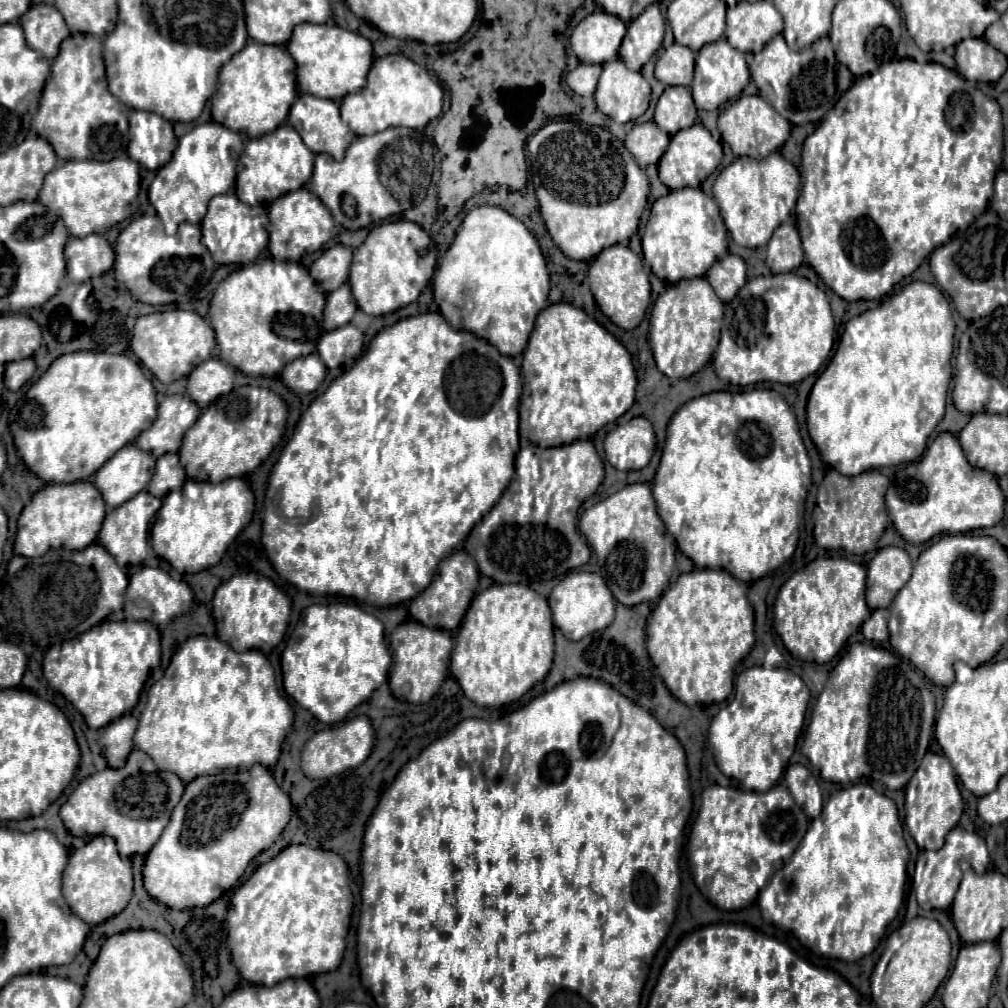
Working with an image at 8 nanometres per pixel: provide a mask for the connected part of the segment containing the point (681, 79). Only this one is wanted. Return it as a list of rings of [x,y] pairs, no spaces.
[[[673,43],[659,55],[655,63],[655,77],[663,85],[691,85],[693,67],[693,51],[685,45]]]

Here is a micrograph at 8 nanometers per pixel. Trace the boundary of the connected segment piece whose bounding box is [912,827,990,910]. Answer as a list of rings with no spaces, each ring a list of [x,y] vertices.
[[[961,827],[951,829],[951,833],[947,835],[947,841],[941,849],[920,853],[912,877],[912,887],[921,908],[930,910],[949,909],[951,907],[953,897],[955,897],[957,887],[959,887],[959,881],[963,877],[963,871],[959,867],[961,859],[967,861],[975,873],[985,873],[990,866],[990,856],[985,839],[979,837],[977,833],[969,833]]]

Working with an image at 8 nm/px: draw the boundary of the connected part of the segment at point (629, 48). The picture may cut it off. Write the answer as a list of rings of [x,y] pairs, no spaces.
[[[649,5],[637,19],[627,27],[627,35],[619,47],[619,57],[629,69],[639,71],[651,55],[661,47],[665,33],[665,21],[659,11],[659,5]]]

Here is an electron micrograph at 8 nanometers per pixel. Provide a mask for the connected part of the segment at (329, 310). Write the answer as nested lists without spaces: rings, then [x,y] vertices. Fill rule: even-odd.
[[[341,285],[339,289],[335,289],[333,293],[327,295],[327,305],[325,305],[325,319],[323,319],[323,327],[327,331],[337,329],[341,325],[347,325],[351,321],[351,317],[355,315],[357,305],[355,299],[351,295],[349,285]]]

